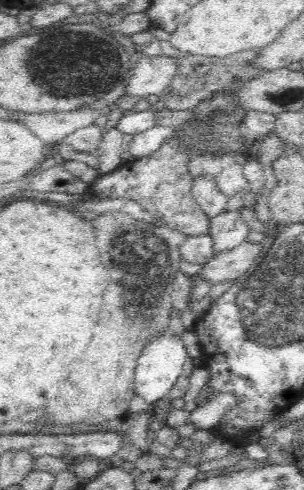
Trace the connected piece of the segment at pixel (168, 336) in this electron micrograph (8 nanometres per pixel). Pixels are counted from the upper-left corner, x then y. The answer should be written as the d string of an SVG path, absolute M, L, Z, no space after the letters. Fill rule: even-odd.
M170 330L164 331L155 339L150 339L142 349L141 355L137 360L135 368L135 394L144 398L148 405L158 402L166 402L170 389L174 383L182 376L182 368L188 360L186 346L180 337L171 333Z

